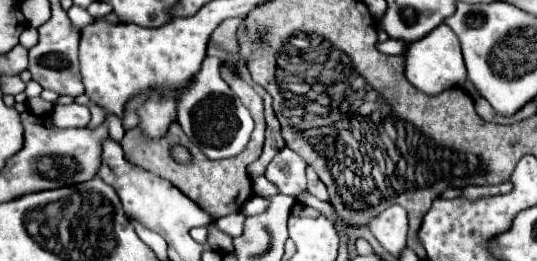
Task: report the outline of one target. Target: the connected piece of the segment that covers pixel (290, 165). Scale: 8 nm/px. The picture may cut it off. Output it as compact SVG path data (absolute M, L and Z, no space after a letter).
M287 146L276 153L266 169L266 177L276 183L282 193L292 195L296 201L302 193L306 193L306 163Z

